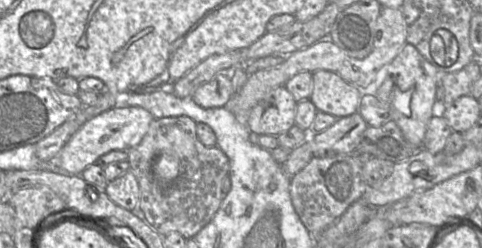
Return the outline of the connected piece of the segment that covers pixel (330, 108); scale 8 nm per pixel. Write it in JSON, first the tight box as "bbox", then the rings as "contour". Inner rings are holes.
{"bbox":[309,70,361,118],"contour":[[[317,70],[309,99],[318,111],[342,118],[358,112],[361,91],[332,71]]]}

